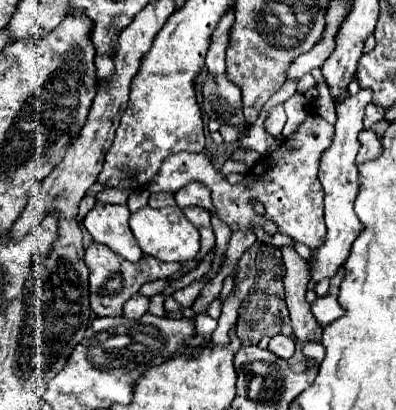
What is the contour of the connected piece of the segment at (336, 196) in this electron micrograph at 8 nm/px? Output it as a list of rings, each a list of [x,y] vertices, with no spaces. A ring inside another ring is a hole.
[[[360,88],[356,96],[350,96],[344,104],[336,106],[338,122],[336,122],[336,136],[332,146],[322,154],[320,158],[320,170],[318,178],[322,182],[324,190],[324,220],[326,220],[326,240],[320,244],[320,248],[312,250],[312,256],[308,258],[310,266],[310,280],[322,282],[324,278],[332,278],[338,268],[346,262],[352,242],[358,238],[358,234],[364,230],[364,224],[358,220],[354,212],[354,200],[358,196],[358,166],[356,166],[356,154],[360,150],[358,134],[364,128],[364,110],[372,102],[372,90]]]

